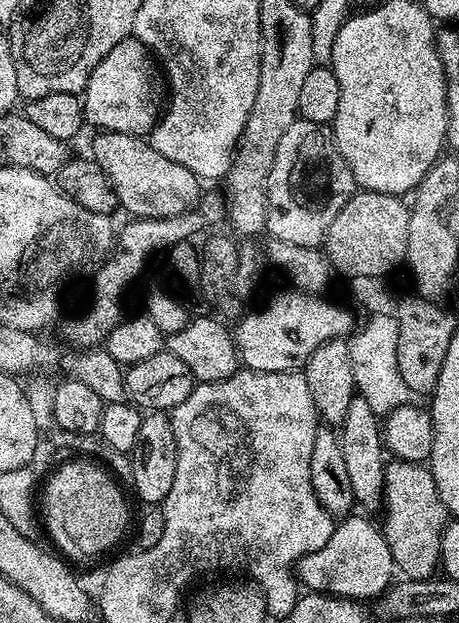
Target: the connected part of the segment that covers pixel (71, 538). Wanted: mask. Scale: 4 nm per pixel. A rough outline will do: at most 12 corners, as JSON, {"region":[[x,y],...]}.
{"region":[[88,458],[44,488],[65,557],[110,551],[128,528],[123,487]]}

